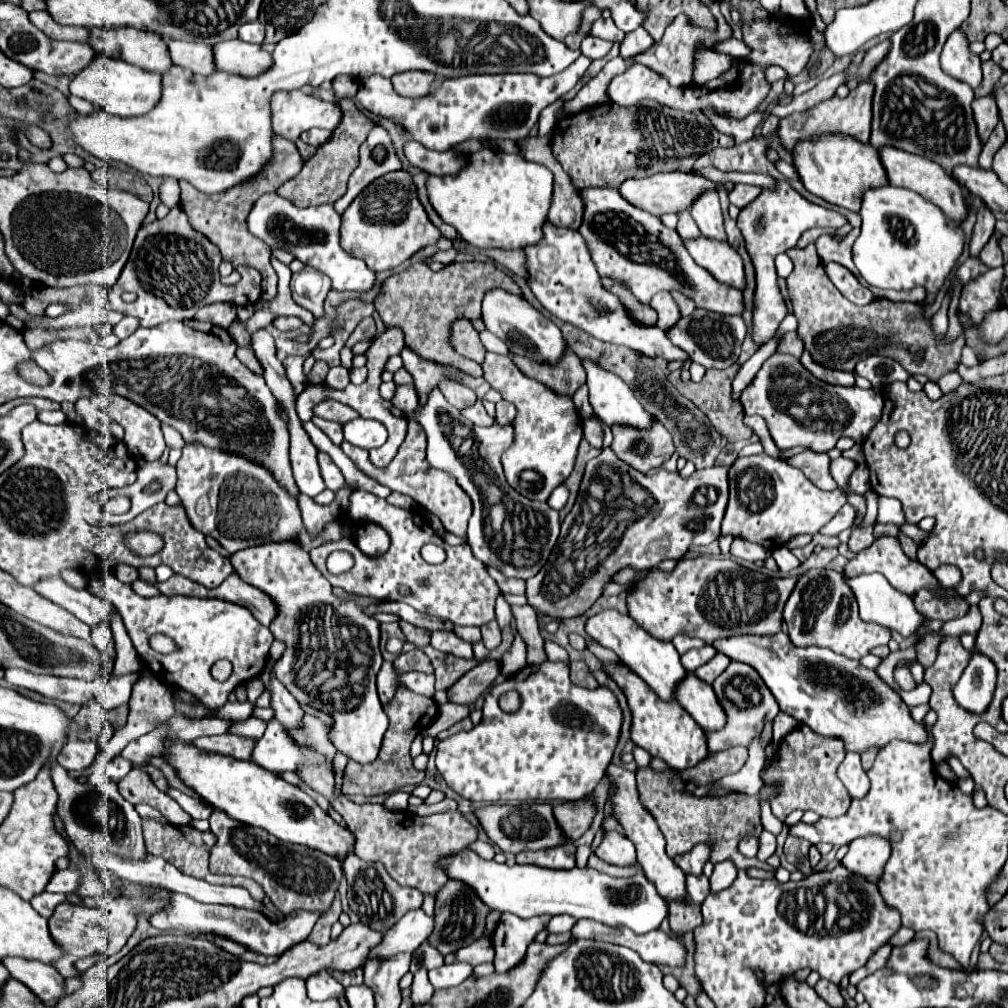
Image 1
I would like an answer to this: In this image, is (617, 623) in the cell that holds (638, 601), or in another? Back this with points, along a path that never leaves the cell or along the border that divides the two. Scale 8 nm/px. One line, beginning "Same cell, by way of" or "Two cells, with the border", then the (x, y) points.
Two cells, with the border (627, 613), (635, 621), (637, 621), (637, 623), (646, 632), (648, 632), (650, 636), (658, 638), (658, 640), (672, 641)

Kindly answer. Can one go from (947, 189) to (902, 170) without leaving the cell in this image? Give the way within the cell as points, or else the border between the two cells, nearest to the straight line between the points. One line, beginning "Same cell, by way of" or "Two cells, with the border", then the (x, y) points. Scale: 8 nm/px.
Same cell, by way of (925, 184)

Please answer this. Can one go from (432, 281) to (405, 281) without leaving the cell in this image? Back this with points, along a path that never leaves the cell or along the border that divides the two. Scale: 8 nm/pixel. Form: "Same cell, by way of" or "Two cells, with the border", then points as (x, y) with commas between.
Same cell, by way of (421, 287)

